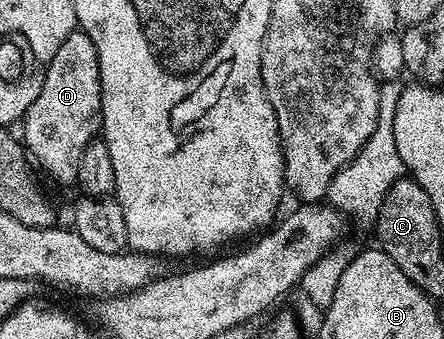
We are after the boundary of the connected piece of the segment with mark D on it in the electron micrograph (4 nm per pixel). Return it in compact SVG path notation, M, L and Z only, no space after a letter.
M81 29L70 36L58 48L58 52L47 63L43 71L38 100L30 104L30 108L24 113L22 127L22 142L27 153L34 159L35 165L45 170L56 182L64 186L72 186L78 176L78 160L82 160L82 152L97 137L98 123L101 121L100 112L100 65L98 64L98 52L90 40L90 36Z

